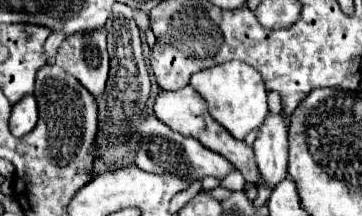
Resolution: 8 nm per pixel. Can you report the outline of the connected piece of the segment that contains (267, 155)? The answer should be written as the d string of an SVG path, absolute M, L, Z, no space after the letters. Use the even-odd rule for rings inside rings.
M267 113L263 125L259 127L259 137L253 143L255 159L263 175L263 185L275 189L287 175L287 119L283 113Z

